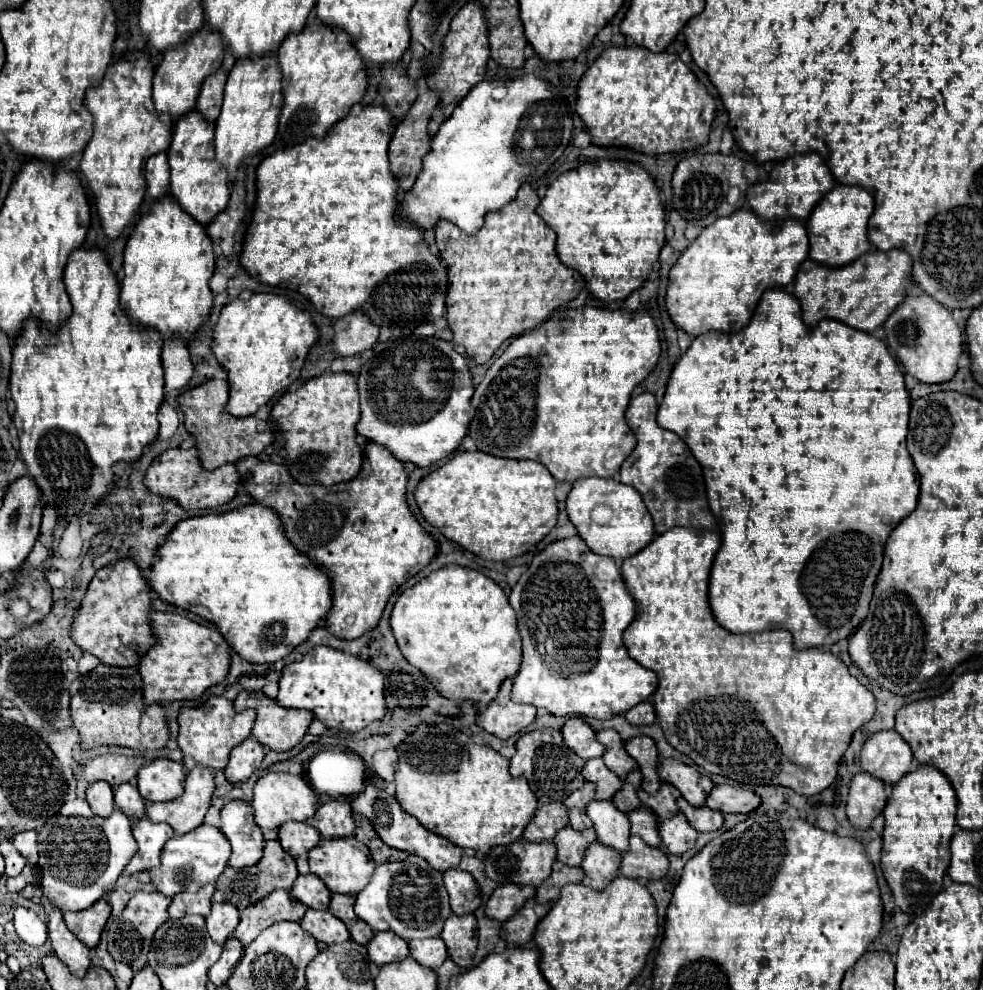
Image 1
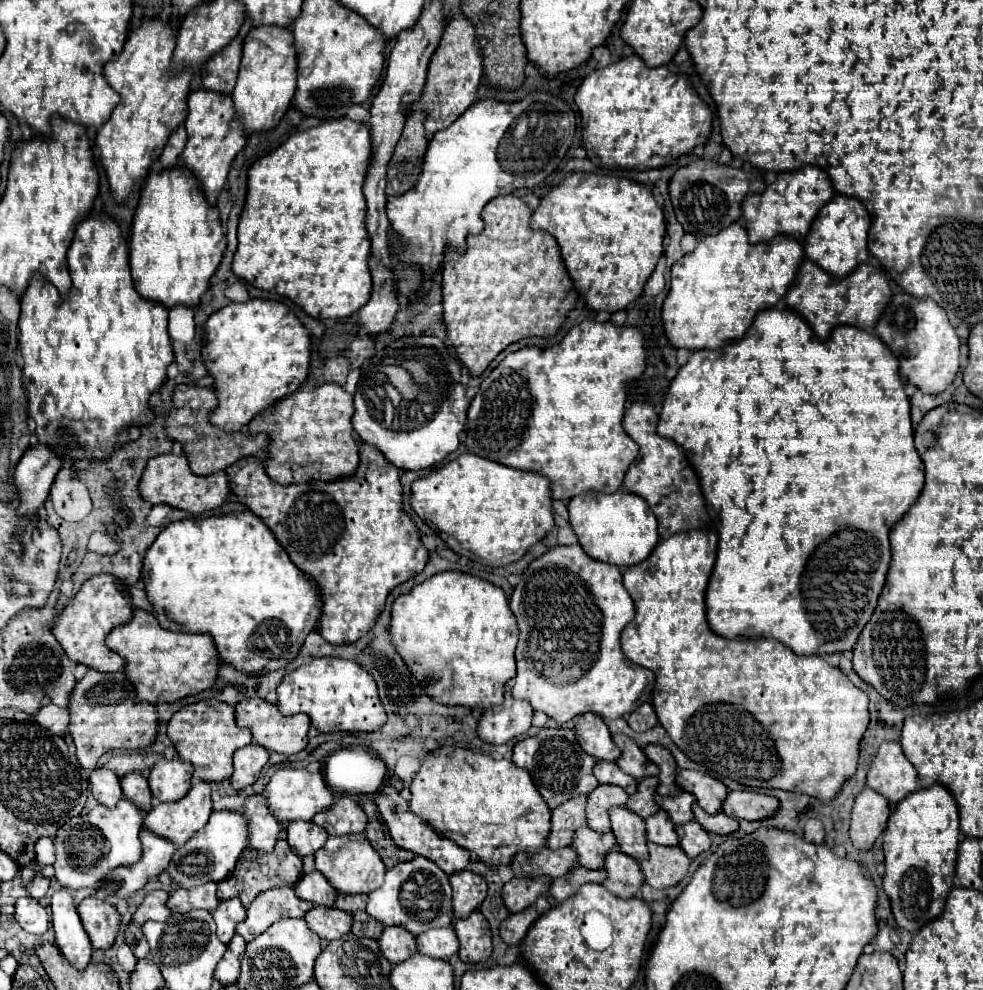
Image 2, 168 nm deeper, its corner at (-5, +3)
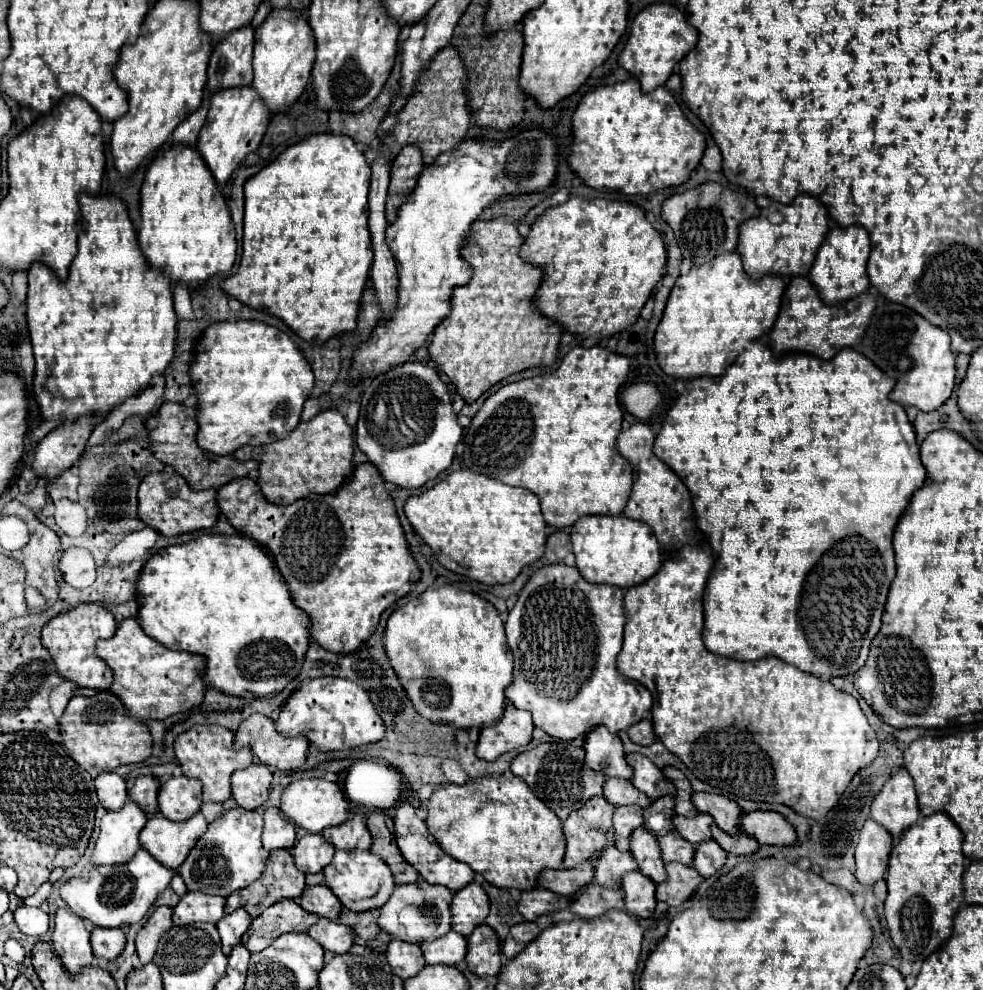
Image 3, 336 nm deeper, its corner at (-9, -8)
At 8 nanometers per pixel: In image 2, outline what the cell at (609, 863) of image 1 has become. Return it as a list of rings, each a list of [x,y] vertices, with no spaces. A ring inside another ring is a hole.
[[[608,852],[604,858],[604,870],[608,878],[602,882],[602,886],[608,892],[614,892],[614,896],[618,898],[636,896],[640,886],[644,884],[644,876],[638,868],[638,862],[622,852]]]

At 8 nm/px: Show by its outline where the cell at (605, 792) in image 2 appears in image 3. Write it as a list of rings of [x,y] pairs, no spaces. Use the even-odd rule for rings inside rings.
[[[626,805],[618,807],[614,813],[614,829],[616,829],[616,847],[620,851],[630,849],[630,835],[634,829],[642,825],[642,807],[638,805]]]

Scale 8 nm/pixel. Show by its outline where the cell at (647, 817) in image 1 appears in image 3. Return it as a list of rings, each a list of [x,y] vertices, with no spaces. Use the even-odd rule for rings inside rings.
[[[670,831],[668,835],[660,837],[660,847],[662,847],[662,859],[668,861],[678,861],[684,865],[692,865],[694,861],[694,845],[688,843],[678,835],[678,831]]]

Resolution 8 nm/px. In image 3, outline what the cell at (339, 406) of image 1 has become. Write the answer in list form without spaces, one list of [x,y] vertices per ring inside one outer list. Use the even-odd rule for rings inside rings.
[[[328,409],[318,413],[314,419],[310,419],[308,423],[300,423],[286,439],[266,445],[266,447],[240,447],[234,453],[234,459],[238,461],[248,461],[248,459],[256,459],[260,463],[258,467],[258,487],[264,495],[266,501],[272,501],[274,505],[290,505],[310,493],[332,493],[336,491],[344,479],[348,479],[348,475],[352,473],[354,465],[352,465],[352,455],[354,455],[354,439],[352,439],[354,429],[344,421],[344,417],[336,411],[336,409]]]

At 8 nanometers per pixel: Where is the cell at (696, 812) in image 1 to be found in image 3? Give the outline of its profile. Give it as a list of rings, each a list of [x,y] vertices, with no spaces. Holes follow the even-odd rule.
[[[716,825],[712,827],[712,837],[714,841],[728,853],[734,853],[734,855],[752,855],[758,851],[758,841],[752,839],[750,835],[746,833],[740,833],[738,837],[732,837],[728,833],[724,833],[722,829],[718,829]]]

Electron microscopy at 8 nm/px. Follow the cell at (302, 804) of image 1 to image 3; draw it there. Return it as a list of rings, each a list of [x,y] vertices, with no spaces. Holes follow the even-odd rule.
[[[298,779],[284,789],[280,811],[300,829],[310,833],[322,833],[322,829],[326,827],[342,825],[350,815],[348,807],[350,803],[346,801],[338,783],[330,783],[326,779]]]

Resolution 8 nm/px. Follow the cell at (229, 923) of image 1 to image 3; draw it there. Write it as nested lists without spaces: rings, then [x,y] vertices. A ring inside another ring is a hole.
[[[236,909],[236,911],[228,913],[228,915],[224,915],[216,923],[216,929],[218,929],[220,939],[222,939],[222,951],[226,955],[230,955],[234,945],[240,943],[242,935],[250,929],[250,925],[252,925],[252,917],[248,915],[246,909]]]

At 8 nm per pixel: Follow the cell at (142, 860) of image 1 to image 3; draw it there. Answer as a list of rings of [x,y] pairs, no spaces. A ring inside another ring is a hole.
[[[140,849],[138,855],[130,859],[130,863],[92,867],[86,875],[68,879],[60,887],[60,897],[80,919],[90,921],[96,927],[112,929],[138,923],[156,901],[156,897],[170,885],[172,877],[172,869],[166,869],[148,851]]]

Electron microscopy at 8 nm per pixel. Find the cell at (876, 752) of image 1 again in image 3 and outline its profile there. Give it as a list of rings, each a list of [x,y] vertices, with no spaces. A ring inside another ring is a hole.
[[[906,769],[892,775],[882,791],[872,801],[870,819],[880,823],[892,837],[898,837],[906,827],[920,821],[918,799],[914,791],[914,781]]]

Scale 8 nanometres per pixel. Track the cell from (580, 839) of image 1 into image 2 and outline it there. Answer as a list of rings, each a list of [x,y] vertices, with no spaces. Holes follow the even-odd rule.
[[[588,826],[578,828],[578,832],[574,832],[574,840],[572,840],[572,848],[578,852],[578,864],[590,870],[602,868],[602,860],[604,856],[614,850],[616,846],[616,838],[612,832],[606,834],[598,834],[594,830],[590,830]]]

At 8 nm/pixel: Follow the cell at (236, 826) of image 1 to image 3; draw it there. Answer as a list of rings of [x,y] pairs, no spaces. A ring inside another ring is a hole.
[[[268,807],[264,811],[264,835],[262,843],[264,849],[274,851],[274,849],[292,849],[296,843],[298,827],[294,823],[288,823],[288,819],[282,815],[280,809]]]

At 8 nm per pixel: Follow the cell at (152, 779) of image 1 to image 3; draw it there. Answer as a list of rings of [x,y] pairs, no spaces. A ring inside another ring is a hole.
[[[170,777],[162,783],[158,793],[160,813],[170,821],[186,821],[200,811],[202,785],[190,777]]]

